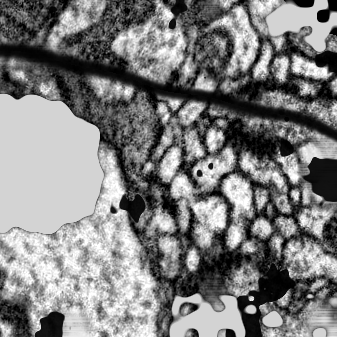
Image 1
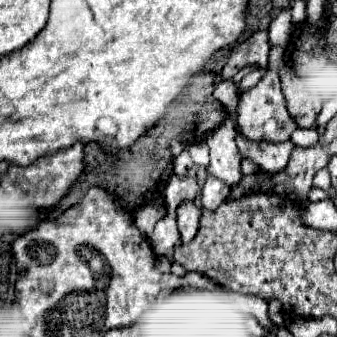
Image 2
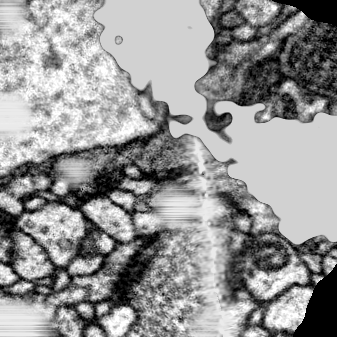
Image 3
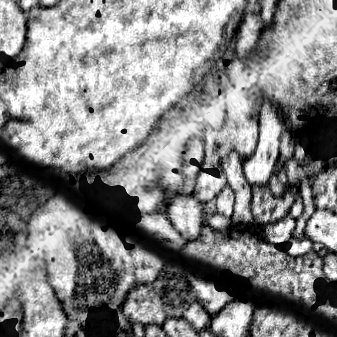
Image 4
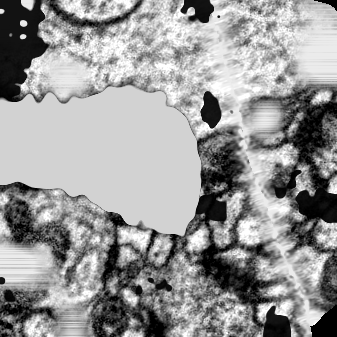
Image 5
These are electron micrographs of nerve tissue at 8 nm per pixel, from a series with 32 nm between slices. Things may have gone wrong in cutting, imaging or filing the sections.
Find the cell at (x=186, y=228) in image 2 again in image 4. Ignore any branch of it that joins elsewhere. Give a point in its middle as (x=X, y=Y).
(x=185, y=214)

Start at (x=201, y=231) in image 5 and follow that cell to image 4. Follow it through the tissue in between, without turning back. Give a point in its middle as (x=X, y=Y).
(x=225, y=204)

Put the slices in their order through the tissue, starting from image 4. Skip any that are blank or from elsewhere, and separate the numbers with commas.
4, 1, 5, 3, 2

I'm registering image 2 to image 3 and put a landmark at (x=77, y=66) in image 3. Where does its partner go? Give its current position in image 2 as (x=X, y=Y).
(x=106, y=57)

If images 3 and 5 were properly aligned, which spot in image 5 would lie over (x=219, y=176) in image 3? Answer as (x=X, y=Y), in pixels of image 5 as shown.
(x=104, y=229)

